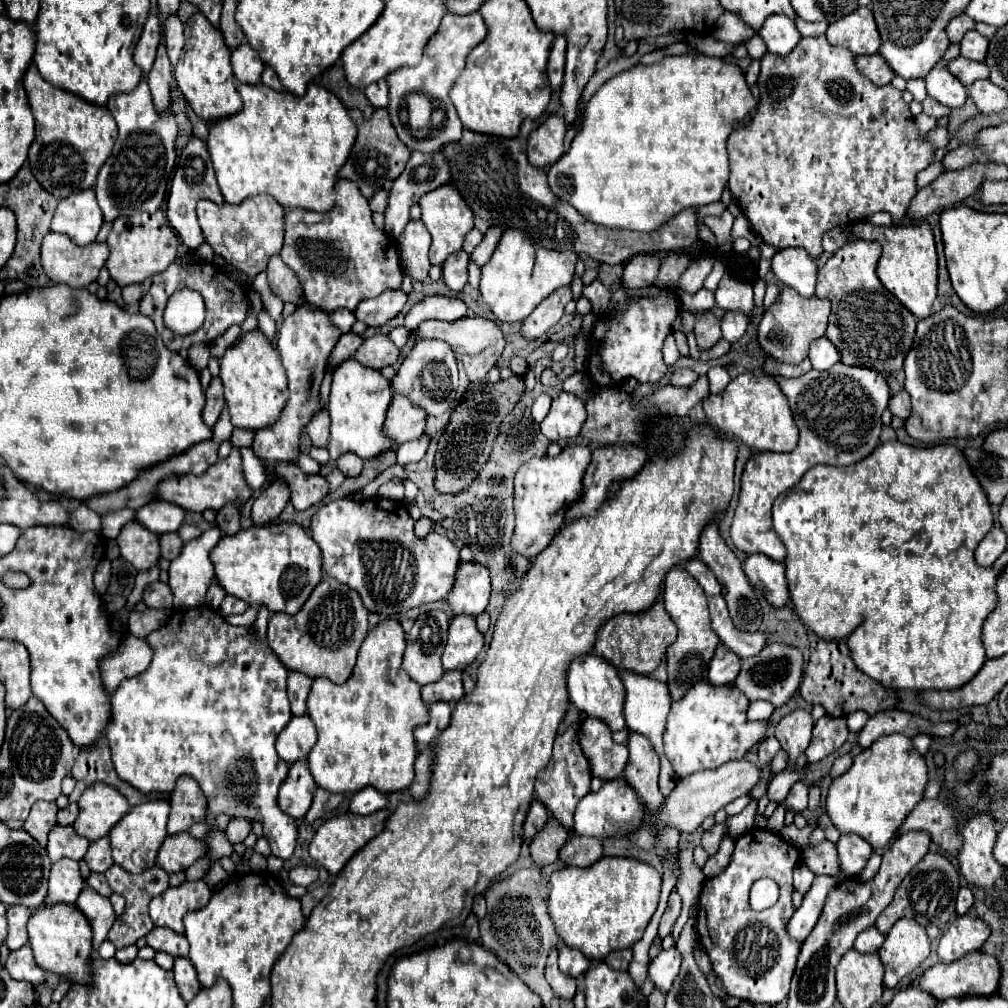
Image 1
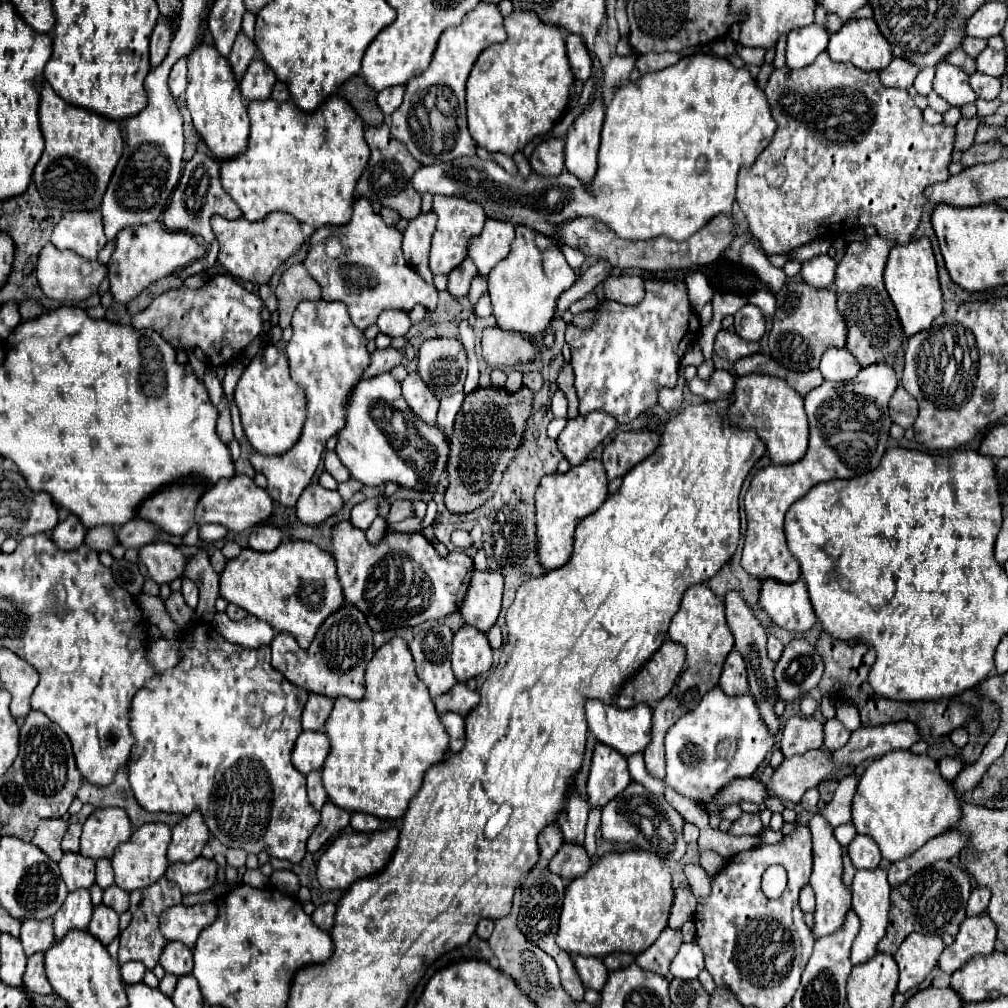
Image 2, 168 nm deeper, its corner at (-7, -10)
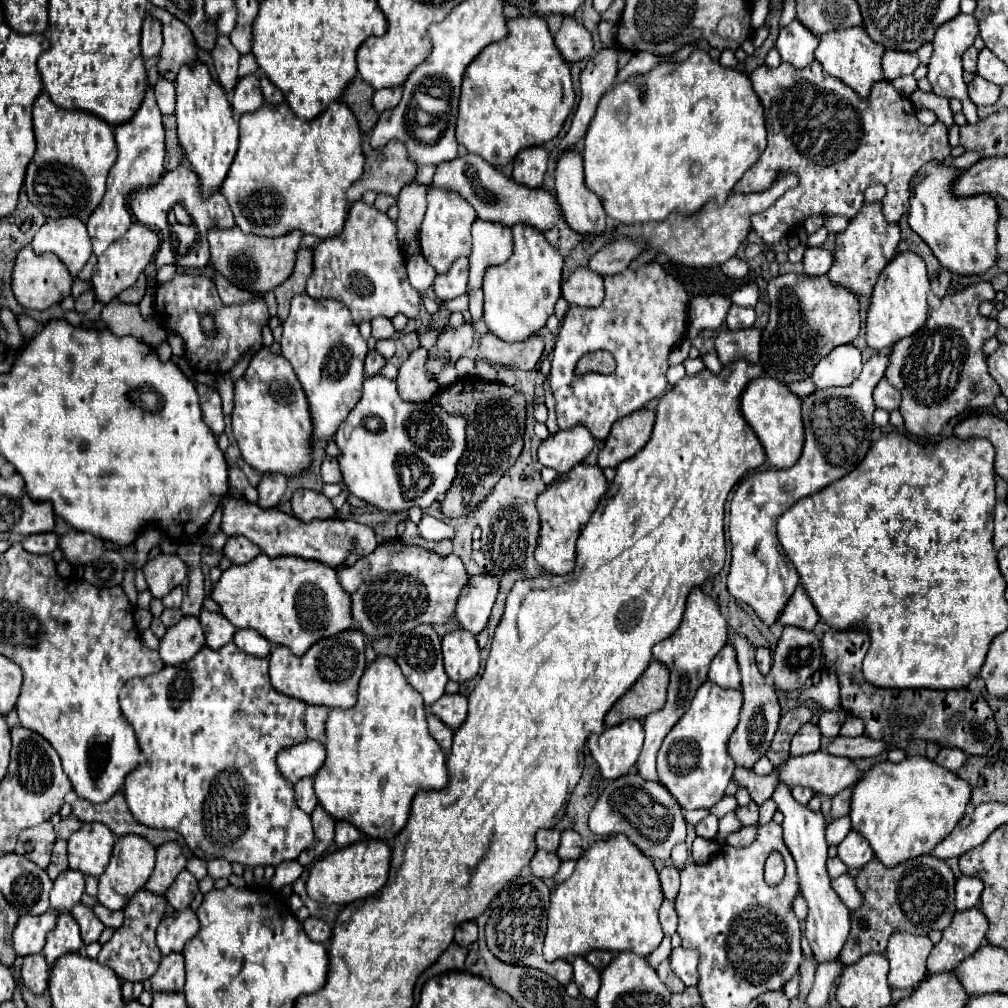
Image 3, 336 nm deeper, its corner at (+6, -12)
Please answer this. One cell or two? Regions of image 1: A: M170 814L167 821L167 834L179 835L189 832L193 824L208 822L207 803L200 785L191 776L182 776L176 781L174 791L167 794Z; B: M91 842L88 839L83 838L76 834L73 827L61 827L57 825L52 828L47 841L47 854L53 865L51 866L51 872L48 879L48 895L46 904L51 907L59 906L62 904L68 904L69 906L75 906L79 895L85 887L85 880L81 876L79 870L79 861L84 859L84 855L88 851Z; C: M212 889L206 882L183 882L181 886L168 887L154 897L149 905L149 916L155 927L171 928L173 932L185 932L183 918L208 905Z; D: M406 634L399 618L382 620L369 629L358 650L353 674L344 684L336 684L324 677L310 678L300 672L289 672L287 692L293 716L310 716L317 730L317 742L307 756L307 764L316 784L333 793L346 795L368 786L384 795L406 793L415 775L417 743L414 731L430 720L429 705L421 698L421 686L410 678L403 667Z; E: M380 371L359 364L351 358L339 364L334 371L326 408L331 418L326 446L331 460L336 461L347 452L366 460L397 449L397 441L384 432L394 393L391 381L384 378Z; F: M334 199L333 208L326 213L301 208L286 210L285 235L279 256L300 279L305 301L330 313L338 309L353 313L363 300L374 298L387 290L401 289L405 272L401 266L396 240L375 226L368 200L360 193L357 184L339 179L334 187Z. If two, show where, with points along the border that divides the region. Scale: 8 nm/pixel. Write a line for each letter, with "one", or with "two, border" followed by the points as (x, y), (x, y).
A: one
B: two, border (78, 862), (70, 858), (63, 858), (53, 863)
C: one
D: two, border (313, 679), (310, 692), (306, 698), (307, 714)
E: one
F: one

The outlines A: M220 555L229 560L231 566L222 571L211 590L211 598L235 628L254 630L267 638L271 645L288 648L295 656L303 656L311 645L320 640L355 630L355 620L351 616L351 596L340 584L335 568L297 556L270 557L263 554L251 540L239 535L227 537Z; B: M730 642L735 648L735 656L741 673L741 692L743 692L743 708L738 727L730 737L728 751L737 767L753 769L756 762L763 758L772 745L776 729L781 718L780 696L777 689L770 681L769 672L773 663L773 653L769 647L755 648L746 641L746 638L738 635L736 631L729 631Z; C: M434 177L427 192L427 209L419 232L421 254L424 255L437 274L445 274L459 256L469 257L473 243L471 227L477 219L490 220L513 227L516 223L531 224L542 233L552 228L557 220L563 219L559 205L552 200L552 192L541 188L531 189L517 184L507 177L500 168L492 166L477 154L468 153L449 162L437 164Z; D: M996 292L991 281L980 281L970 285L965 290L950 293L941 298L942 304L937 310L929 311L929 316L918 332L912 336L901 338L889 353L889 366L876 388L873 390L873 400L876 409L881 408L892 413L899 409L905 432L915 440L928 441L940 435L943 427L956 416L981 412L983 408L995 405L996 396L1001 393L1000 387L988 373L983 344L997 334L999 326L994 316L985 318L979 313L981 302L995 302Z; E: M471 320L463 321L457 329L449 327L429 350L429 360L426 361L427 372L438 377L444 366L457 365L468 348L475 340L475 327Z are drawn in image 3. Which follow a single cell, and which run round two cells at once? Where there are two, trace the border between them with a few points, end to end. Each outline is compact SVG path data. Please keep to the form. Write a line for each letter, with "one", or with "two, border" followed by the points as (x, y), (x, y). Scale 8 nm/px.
A: two, border (261, 553), (244, 563), (231, 565)
B: two, border (755, 648), (755, 665), (768, 678)
C: two, border (430, 186), (456, 191), (471, 205), (477, 218)
D: two, border (885, 378), (900, 394), (899, 408)
E: one

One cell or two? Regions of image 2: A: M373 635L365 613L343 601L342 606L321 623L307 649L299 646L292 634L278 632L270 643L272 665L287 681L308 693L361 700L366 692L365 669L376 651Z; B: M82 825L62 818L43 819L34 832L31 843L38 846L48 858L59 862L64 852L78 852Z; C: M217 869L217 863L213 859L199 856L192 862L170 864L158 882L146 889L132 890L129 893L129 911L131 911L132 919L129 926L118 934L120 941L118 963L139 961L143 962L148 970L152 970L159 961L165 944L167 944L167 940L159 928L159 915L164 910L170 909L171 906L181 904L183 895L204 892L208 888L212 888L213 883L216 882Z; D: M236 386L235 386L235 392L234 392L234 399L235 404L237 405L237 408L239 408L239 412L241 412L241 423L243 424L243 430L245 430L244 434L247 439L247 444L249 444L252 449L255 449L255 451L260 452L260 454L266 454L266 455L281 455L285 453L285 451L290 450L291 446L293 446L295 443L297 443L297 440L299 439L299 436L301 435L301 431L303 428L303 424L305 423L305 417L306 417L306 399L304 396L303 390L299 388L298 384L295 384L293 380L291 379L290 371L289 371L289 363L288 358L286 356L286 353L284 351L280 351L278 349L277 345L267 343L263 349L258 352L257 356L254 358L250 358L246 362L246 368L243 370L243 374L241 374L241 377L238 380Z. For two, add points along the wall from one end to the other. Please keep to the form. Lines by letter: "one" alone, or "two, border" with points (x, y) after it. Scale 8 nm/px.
A: one
B: two, border (69, 822), (60, 842), (60, 847), (64, 851)
C: two, border (164, 876), (173, 881), (183, 894)
D: one

